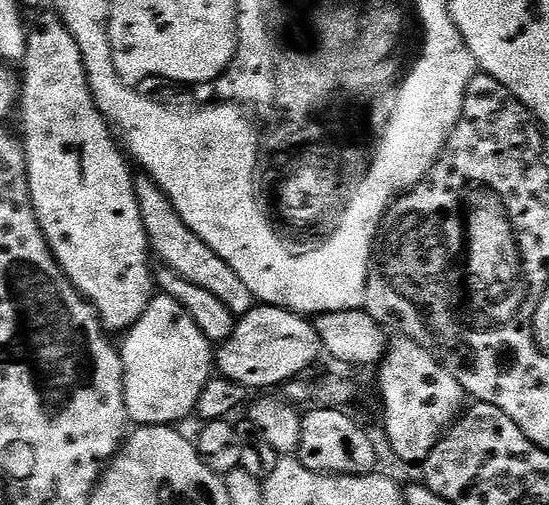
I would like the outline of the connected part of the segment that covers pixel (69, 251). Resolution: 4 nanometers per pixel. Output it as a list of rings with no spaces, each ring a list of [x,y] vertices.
[[[57,16],[50,17],[47,21],[42,21],[38,26],[31,28],[26,35],[26,60],[24,62],[24,68],[26,68],[26,75],[21,78],[21,98],[20,98],[20,112],[22,111],[22,133],[20,132],[22,148],[26,150],[26,174],[28,175],[28,183],[30,184],[30,198],[32,199],[32,207],[34,208],[34,214],[36,215],[36,219],[40,223],[40,227],[42,228],[42,234],[46,236],[46,242],[50,245],[50,250],[54,253],[54,257],[58,260],[58,266],[63,269],[66,273],[66,278],[68,278],[72,284],[78,288],[78,292],[82,294],[83,297],[86,298],[87,301],[90,302],[91,305],[94,306],[95,309],[98,310],[98,316],[102,319],[102,324],[105,326],[107,330],[113,331],[113,329],[121,329],[121,331],[127,331],[133,327],[133,325],[141,318],[145,313],[145,309],[149,306],[149,303],[156,296],[156,273],[152,268],[150,270],[150,261],[152,262],[152,248],[150,246],[150,240],[148,239],[148,235],[144,231],[144,219],[140,215],[140,203],[136,199],[136,191],[134,190],[134,177],[132,176],[132,172],[130,173],[130,169],[126,166],[127,158],[124,156],[123,150],[120,148],[118,150],[118,145],[114,142],[114,137],[110,134],[110,129],[106,126],[107,118],[104,116],[102,118],[102,113],[98,110],[98,105],[94,102],[94,93],[90,90],[90,85],[92,85],[91,78],[86,76],[86,64],[84,63],[84,59],[82,58],[82,52],[80,51],[80,47],[78,46],[78,38],[75,34],[71,33],[69,29],[66,28],[65,25],[62,24],[61,20]]]

